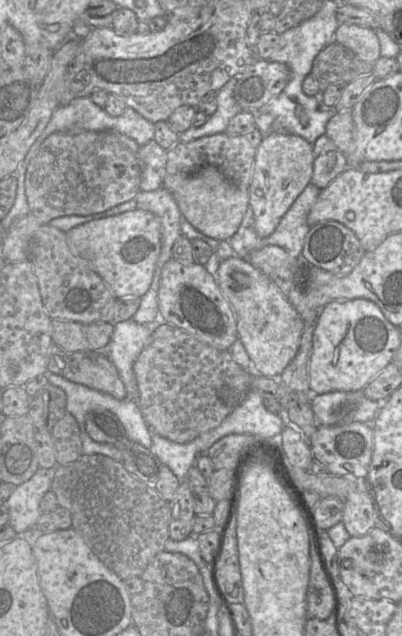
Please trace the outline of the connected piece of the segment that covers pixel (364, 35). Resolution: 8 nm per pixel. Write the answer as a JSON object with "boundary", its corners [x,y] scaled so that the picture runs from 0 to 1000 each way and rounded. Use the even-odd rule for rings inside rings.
{"boundary":[[[843,38],[831,64],[905,97],[930,101],[945,88],[945,68],[935,50],[915,42]]]}

